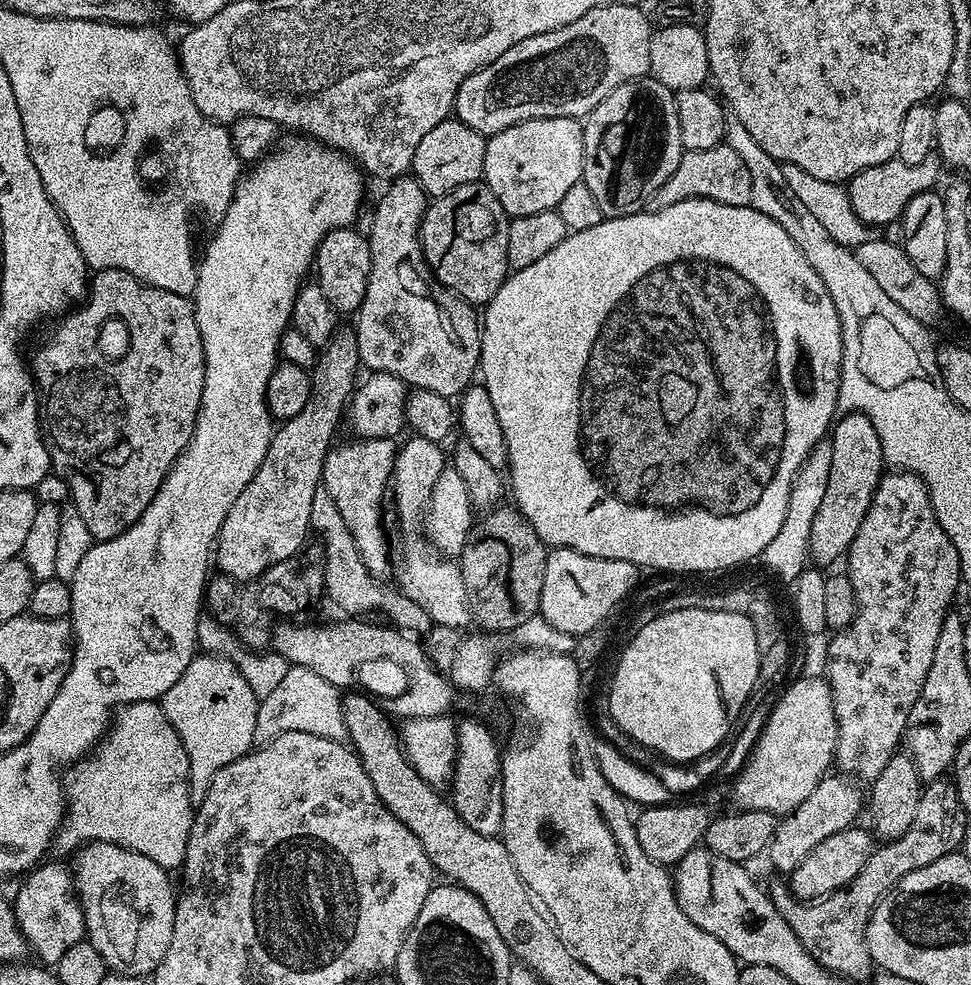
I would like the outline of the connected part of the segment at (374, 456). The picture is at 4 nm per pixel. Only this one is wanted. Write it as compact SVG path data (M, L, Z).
M356 438L351 442L353 444L337 443L329 451L324 459L322 488L333 498L366 570L375 578L384 578L382 576L392 572L392 548L388 545L388 532L384 529L384 495L387 497L390 492L398 444L395 439Z

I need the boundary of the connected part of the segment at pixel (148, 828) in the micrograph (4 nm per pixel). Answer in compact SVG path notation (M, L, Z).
M143 700L121 705L113 717L108 737L77 767L70 786L67 785L66 800L74 800L74 808L86 816L88 822L92 820L92 828L66 830L61 827L58 844L60 840L62 847L72 850L81 842L97 840L103 844L117 844L126 850L134 850L167 870L179 869L183 865L195 816L189 782L189 755L157 701Z

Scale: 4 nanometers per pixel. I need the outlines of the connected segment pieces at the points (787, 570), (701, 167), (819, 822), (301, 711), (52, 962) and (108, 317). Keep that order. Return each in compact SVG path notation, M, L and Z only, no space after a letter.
M824 442L817 444L814 451L808 455L808 459L804 461L792 484L790 502L786 506L786 518L782 522L782 530L774 534L774 542L770 542L770 546L762 553L763 559L768 559L769 566L784 580L791 581L805 567L810 526L814 522L814 514L818 514L818 506L822 506L822 498L826 498L830 490L829 485L812 484L812 480L827 478L828 456L830 457L830 448Z
M726 142L714 146L710 150L685 151L680 157L678 166L654 197L655 203L659 207L674 206L678 202L687 200L716 200L726 206L749 207L752 202L750 194L750 170L746 170L746 162L730 150Z
M829 774L820 780L814 794L810 794L810 798L802 802L802 806L798 806L777 823L776 833L766 849L769 862L778 871L791 874L798 862L802 862L802 858L810 854L810 850L826 842L830 834L838 834L849 827L855 821L852 819L862 812L862 792L860 796L859 787L861 788L861 785L855 779L844 774Z
M288 667L282 682L260 700L252 743L256 746L268 744L287 732L318 734L318 738L343 741L348 731L344 725L341 689L324 681L320 672L314 673L310 668Z
M44 864L32 869L23 877L24 885L14 896L16 925L24 935L25 945L37 956L44 966L55 966L70 950L70 946L81 943L85 939L84 912L70 891L70 872L60 864Z
M117 268L99 269L91 277L90 291L86 299L75 310L69 311L60 322L61 324L53 330L48 345L38 349L36 357L33 360L31 357L30 360L30 371L40 398L40 430L44 433L44 441L52 459L51 471L64 480L68 487L70 503L76 507L78 514L82 514L86 522L86 530L90 530L93 541L113 540L143 514L144 507L154 498L160 483L164 481L164 475L171 470L172 463L179 458L184 447L190 442L204 389L202 338L198 334L198 326L192 313L192 301L189 297L179 296L161 288L149 288L148 285L140 283L130 274Z

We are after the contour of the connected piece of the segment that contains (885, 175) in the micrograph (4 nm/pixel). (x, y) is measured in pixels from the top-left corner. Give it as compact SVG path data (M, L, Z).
M935 155L928 156L921 164L907 164L898 158L882 162L873 168L862 170L852 177L847 185L849 200L854 214L865 226L872 224L892 224L904 215L904 208L914 198L923 192L933 191L940 180L942 164Z

